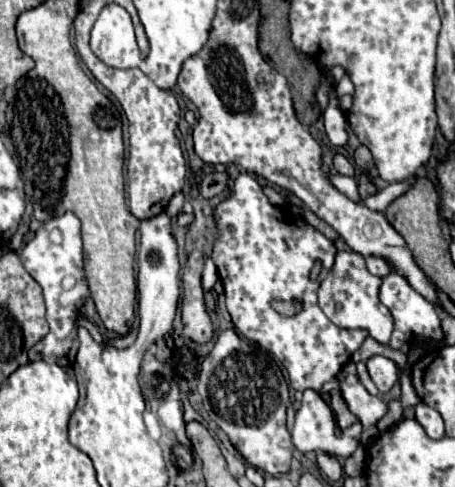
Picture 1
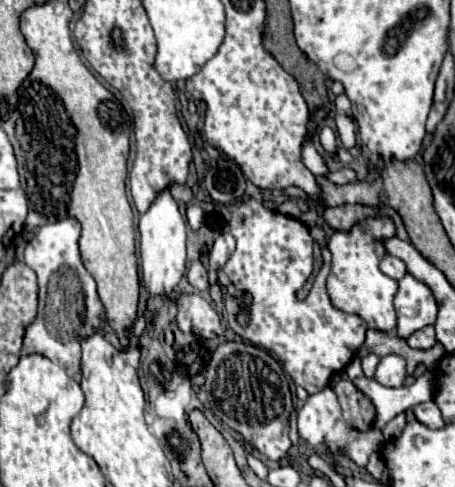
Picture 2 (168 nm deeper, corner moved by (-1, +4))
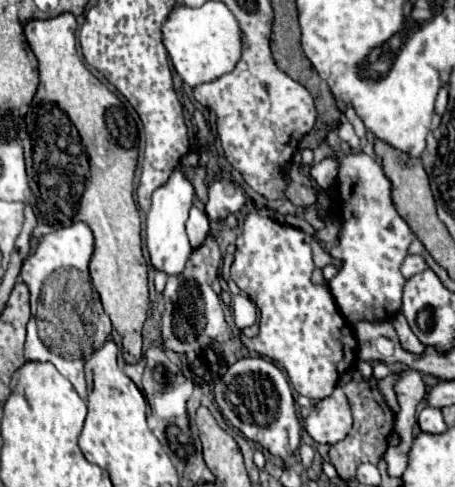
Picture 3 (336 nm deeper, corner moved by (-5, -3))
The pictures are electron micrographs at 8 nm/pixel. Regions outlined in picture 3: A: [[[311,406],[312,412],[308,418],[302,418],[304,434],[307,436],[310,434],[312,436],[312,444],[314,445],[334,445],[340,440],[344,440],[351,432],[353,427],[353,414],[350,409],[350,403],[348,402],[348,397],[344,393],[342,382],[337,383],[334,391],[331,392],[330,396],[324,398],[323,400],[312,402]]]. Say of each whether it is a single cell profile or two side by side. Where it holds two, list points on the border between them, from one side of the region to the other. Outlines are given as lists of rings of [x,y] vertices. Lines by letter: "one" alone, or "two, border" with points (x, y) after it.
A: one

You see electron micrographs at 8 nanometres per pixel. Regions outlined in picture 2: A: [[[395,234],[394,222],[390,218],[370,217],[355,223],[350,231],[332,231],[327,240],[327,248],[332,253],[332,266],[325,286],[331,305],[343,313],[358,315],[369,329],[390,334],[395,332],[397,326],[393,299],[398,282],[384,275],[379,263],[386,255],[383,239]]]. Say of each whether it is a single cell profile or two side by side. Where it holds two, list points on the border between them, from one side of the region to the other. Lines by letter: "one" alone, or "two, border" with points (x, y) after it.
A: one

